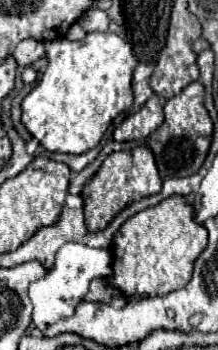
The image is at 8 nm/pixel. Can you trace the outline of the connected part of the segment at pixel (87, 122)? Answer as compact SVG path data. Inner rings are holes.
M87 33L83 41L49 41L45 43L49 67L43 73L41 81L35 85L35 89L25 97L21 109L23 109L23 123L29 129L29 133L39 139L41 147L47 151L57 153L85 153L93 149L107 127L113 123L113 119L129 109L133 105L133 71L137 67L137 57L133 53L131 43L127 43L123 37L115 33Z

